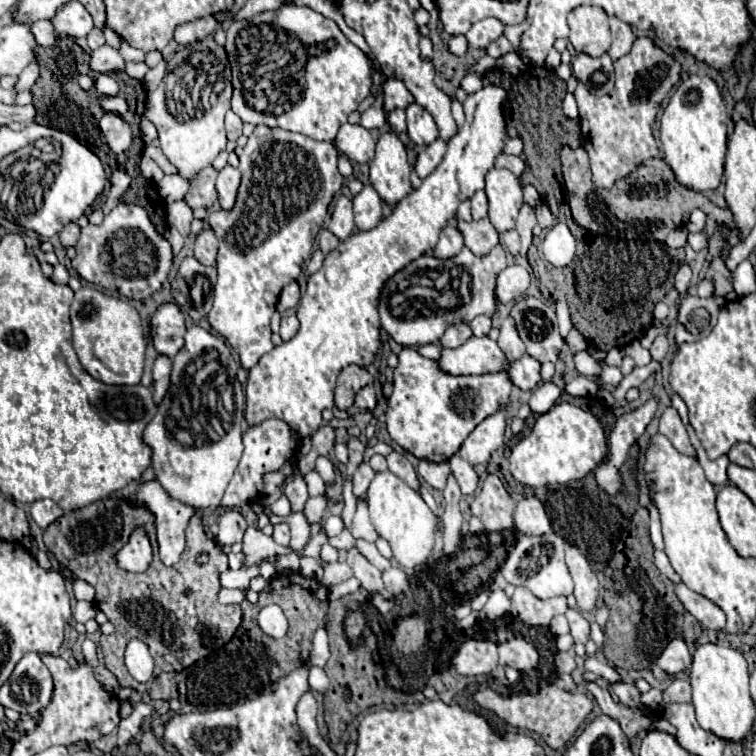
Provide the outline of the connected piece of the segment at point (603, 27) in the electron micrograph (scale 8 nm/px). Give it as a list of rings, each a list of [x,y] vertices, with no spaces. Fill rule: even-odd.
[[[585,5],[577,7],[567,17],[571,35],[569,41],[573,43],[577,53],[587,53],[591,57],[601,57],[611,45],[611,31],[609,31],[609,17],[601,7]]]

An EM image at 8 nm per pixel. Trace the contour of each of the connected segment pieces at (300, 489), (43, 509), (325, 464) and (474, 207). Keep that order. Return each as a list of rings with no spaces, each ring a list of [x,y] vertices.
[[[295,475],[287,485],[285,485],[285,495],[289,497],[291,501],[291,507],[293,511],[299,511],[305,507],[305,501],[307,501],[307,483],[303,479],[303,475]]]
[[[41,499],[41,501],[31,503],[31,517],[33,517],[33,521],[35,521],[41,529],[47,529],[47,527],[49,527],[53,521],[57,521],[61,515],[63,515],[63,511],[61,511],[59,505],[53,503],[51,499]]]
[[[319,457],[317,459],[317,465],[315,465],[315,471],[321,475],[321,479],[327,485],[333,485],[335,483],[335,477],[337,477],[337,469],[334,464],[327,459],[327,457]]]
[[[477,191],[471,199],[471,213],[473,213],[473,219],[483,219],[487,217],[487,197],[485,197],[485,191]]]

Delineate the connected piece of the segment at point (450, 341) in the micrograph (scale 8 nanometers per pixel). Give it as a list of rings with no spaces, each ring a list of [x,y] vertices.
[[[451,325],[445,331],[445,335],[441,337],[441,345],[445,349],[455,349],[455,347],[461,347],[471,337],[473,337],[473,333],[471,333],[469,325]]]

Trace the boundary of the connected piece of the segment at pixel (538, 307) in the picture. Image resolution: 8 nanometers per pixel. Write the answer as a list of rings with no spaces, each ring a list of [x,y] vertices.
[[[527,297],[513,305],[511,317],[517,323],[517,331],[527,345],[527,353],[537,361],[555,363],[561,347],[565,345],[559,335],[559,323],[553,305],[537,303],[539,299]]]

